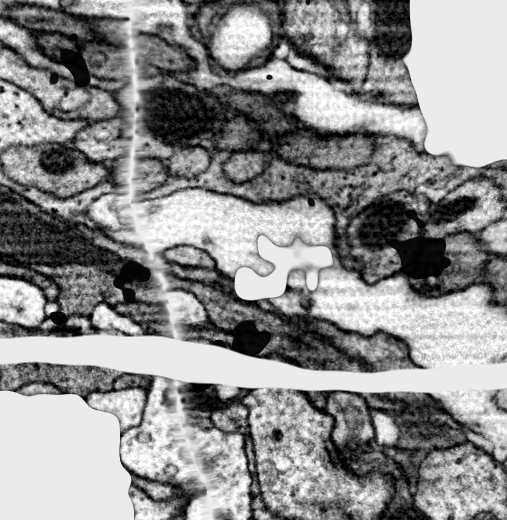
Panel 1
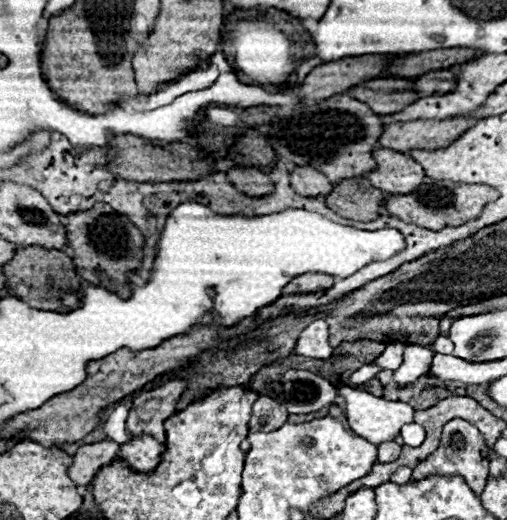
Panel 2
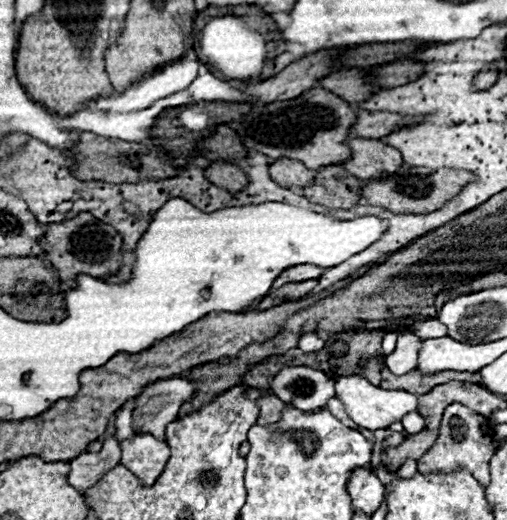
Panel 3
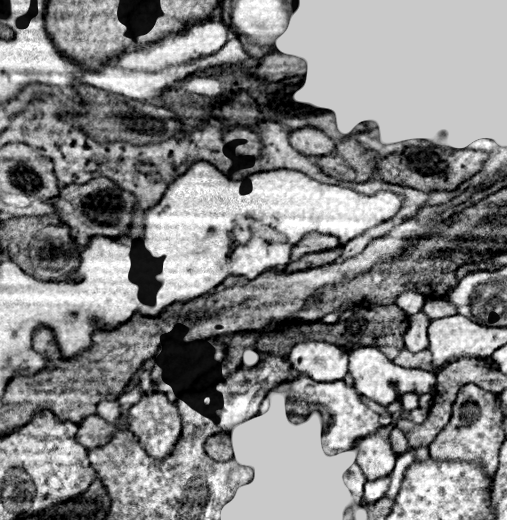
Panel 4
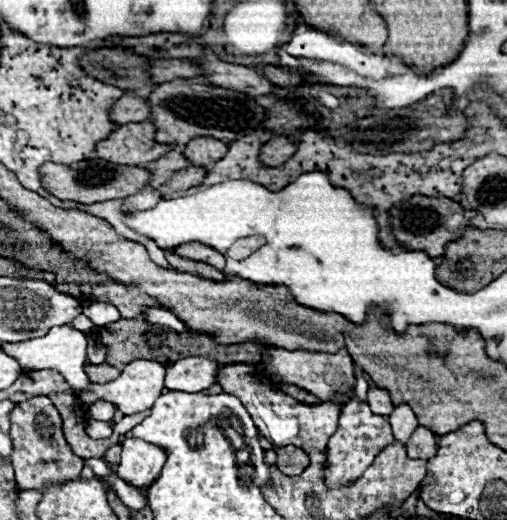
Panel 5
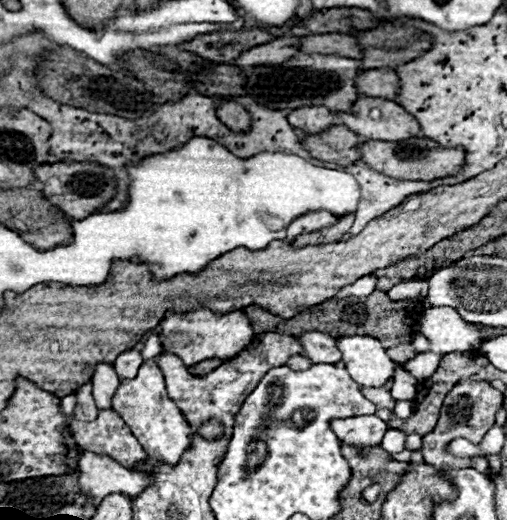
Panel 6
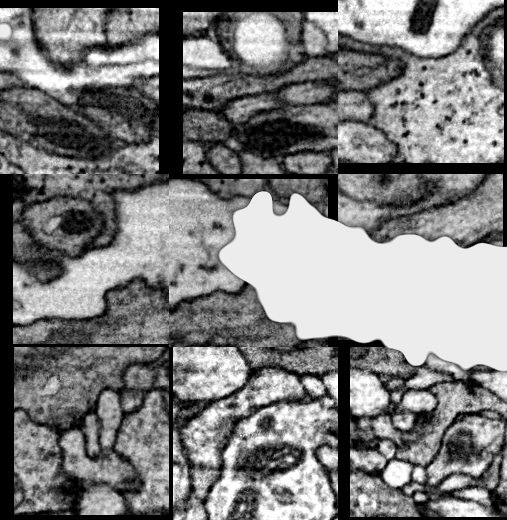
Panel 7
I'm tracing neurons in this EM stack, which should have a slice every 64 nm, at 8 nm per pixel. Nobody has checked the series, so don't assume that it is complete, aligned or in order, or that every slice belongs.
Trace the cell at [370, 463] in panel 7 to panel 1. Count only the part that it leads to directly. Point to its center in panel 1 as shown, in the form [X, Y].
[139, 510]

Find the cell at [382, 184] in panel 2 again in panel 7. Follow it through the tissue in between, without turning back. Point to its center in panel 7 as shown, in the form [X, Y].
[354, 141]

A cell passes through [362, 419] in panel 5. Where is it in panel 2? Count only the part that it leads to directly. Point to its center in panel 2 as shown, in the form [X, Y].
[143, 454]

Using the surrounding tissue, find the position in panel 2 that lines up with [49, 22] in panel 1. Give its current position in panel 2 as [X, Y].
[457, 57]

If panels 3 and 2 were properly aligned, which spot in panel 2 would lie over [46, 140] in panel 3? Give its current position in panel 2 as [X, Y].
[65, 129]

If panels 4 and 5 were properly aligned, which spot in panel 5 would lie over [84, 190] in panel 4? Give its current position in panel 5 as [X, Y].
[428, 204]

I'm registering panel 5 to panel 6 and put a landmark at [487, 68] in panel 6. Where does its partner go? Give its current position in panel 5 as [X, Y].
[34, 87]

